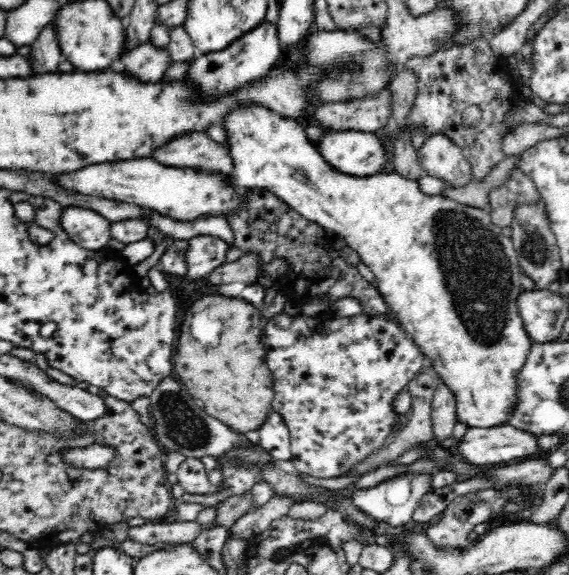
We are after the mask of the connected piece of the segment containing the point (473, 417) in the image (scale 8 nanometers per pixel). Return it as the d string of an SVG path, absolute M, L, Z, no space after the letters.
M244 104L230 112L226 120L222 122L222 127L227 131L227 140L224 145L230 149L230 157L234 163L234 170L228 175L229 182L232 182L238 188L265 188L290 205L296 212L299 212L304 218L311 222L318 223L325 229L332 231L335 236L343 238L346 246L354 249L360 260L368 265L375 275L374 285L380 291L384 301L390 305L391 314L396 321L400 323L404 331L411 340L421 349L421 352L432 361L435 372L439 375L440 381L444 382L457 399L457 422L467 427L488 428L498 425L505 425L512 416L514 404L518 400L516 385L516 374L522 370L526 364L526 358L531 350L533 341L525 332L522 317L519 315L517 307L517 298L523 292L522 276L520 274L521 266L512 244L510 236L502 232L501 227L492 223L492 217L488 210L469 207L460 204L450 198L442 195L428 195L420 190L418 181L408 179L396 171L386 173L374 173L372 176L352 176L326 162L322 153L318 151L317 144L308 140L305 129L297 121L291 118L279 116L273 110L268 110L263 106L255 104Z

